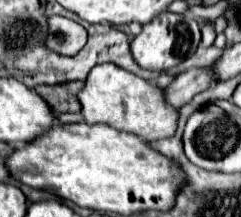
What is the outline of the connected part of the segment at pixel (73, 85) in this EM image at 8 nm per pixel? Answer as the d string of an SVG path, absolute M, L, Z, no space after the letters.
M66 82L56 86L38 86L36 92L52 108L52 112L80 112L78 92L84 88L84 82Z

